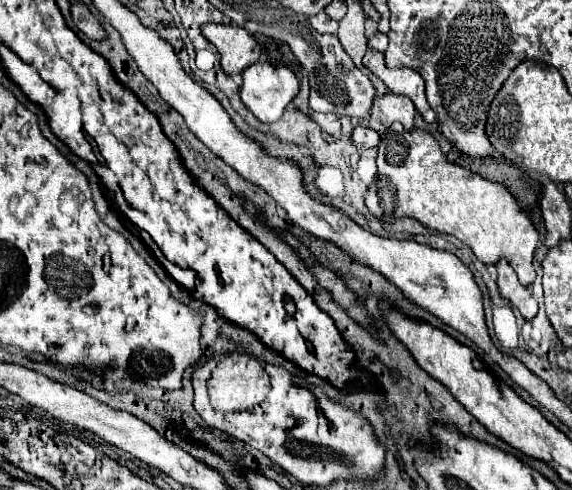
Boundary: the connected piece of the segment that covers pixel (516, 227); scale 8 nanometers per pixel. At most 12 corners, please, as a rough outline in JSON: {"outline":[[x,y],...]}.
{"outline":[[393,123],[365,195],[535,281],[539,231],[505,187]]}

